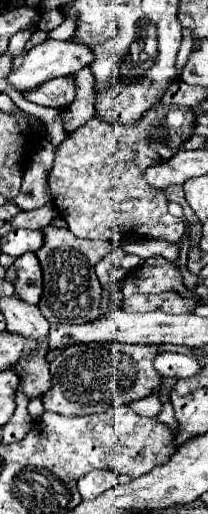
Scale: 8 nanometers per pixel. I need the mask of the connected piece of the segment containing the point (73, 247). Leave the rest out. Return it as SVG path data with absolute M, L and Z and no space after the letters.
M52 225L42 231L44 245L36 253L44 271L44 293L38 303L40 313L48 319L48 323L90 323L92 319L100 319L100 315L104 315L100 311L102 287L94 275L94 265L114 251L112 243L78 239L68 229L58 229Z

